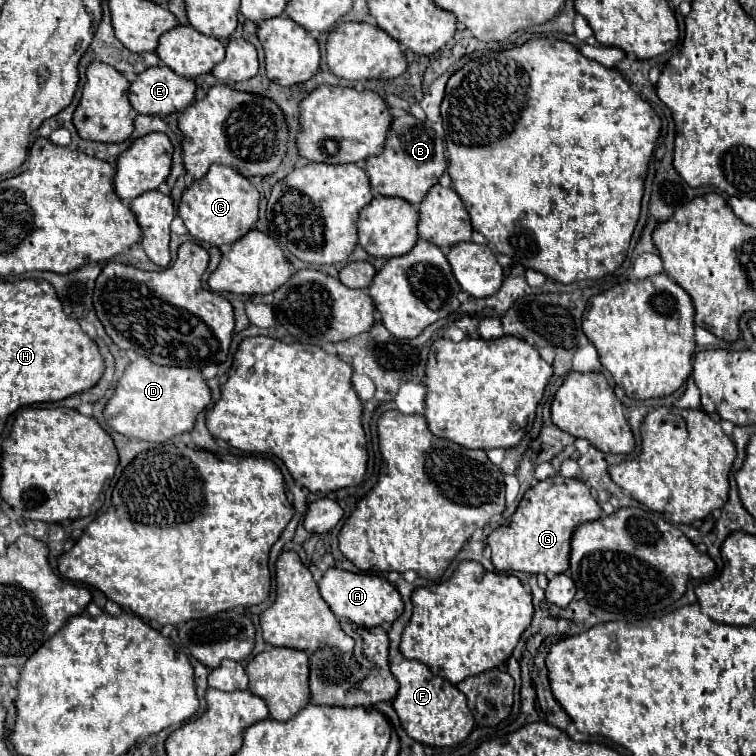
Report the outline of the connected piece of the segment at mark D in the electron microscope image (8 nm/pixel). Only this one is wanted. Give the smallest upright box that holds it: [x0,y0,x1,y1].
[104,357,212,443]

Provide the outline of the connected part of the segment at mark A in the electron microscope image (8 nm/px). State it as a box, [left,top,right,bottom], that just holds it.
[318,569,404,627]

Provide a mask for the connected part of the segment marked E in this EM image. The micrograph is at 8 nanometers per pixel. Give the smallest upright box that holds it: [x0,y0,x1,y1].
[130,67,196,115]

